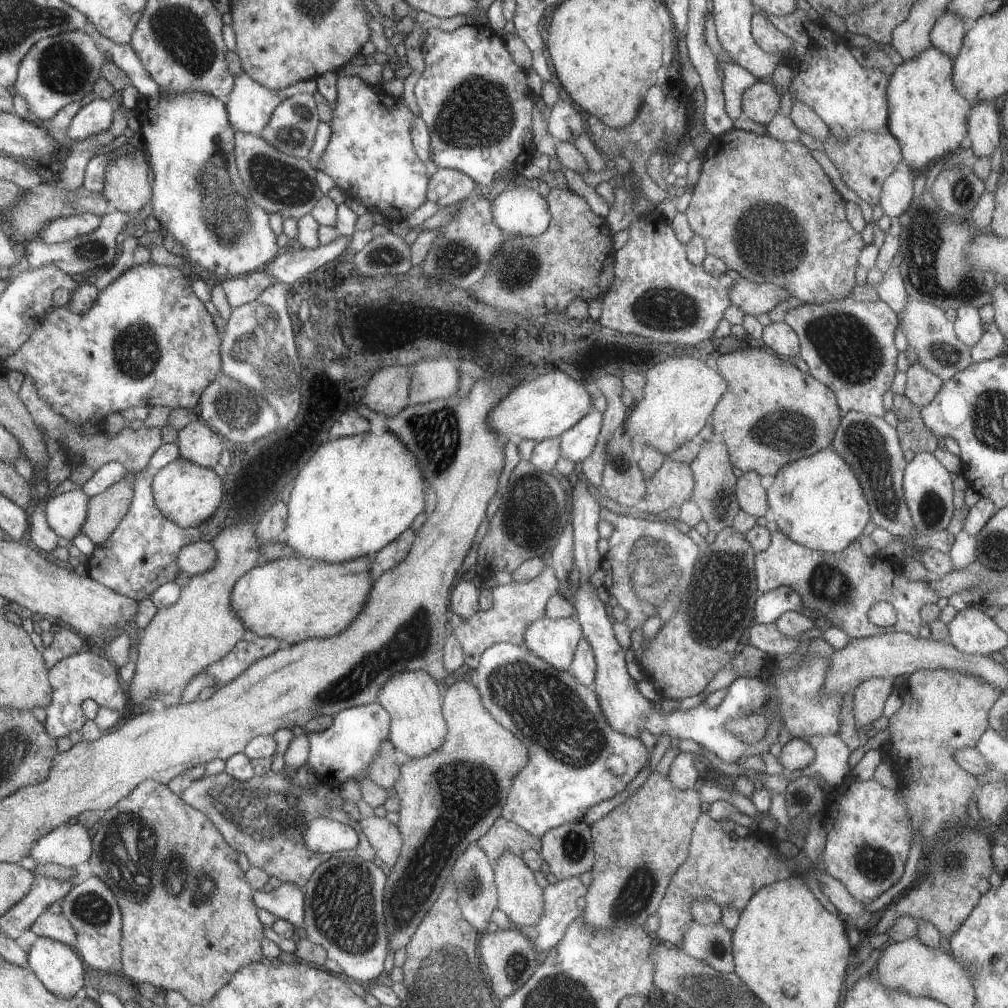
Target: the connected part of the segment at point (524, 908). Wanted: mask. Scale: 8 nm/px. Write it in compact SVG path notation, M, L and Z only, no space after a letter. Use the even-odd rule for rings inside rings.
M504 853L496 862L500 910L504 911L514 928L536 926L545 902L543 889L522 857Z

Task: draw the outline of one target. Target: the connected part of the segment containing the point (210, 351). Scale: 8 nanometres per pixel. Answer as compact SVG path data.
M154 262L134 265L123 272L114 282L111 282L105 289L102 289L92 308L82 314L76 314L67 307L51 307L47 316L40 322L39 327L30 335L24 344L11 357L5 360L8 370L17 370L24 375L34 379L37 391L42 400L45 400L52 408L61 412L68 420L83 425L89 422L94 414L103 414L103 421L107 414L119 412L130 406L167 406L171 409L183 408L195 410L201 400L204 390L210 383L219 378L220 374L220 332L214 326L212 316L206 312L204 304L196 298L192 292L190 279L186 278L178 267L172 265L158 265Z

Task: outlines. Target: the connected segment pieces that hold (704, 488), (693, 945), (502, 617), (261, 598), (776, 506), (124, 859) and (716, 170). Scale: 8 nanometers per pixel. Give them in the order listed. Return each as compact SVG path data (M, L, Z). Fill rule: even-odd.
M721 439L701 442L701 451L689 465L691 466L695 480L691 499L700 508L702 518L709 526L709 530L718 534L721 530L732 527L734 517L741 508L737 503L735 493L737 478L732 469L733 464L729 457L728 446Z
M693 920L683 936L683 946L680 949L708 963L718 972L735 972L732 932L722 923L701 925Z
M549 564L539 577L529 583L517 584L513 581L510 584L492 586L490 590L493 596L493 605L490 610L480 610L469 619L452 614L450 617L452 634L462 645L465 663L469 668L471 670L478 668L482 653L493 644L522 645L526 627L545 616L546 603L552 595L559 592L558 585L558 579L555 578Z
M374 557L337 563L308 558L262 562L237 580L232 610L250 632L259 637L274 637L282 645L293 645L312 637L333 637L364 610L374 584L370 578L373 563Z
M831 447L785 464L767 489L767 503L769 517L778 529L814 551L844 551L870 522L868 501L860 481L844 458Z
M147 780L140 786L134 788L128 796L119 800L116 806L104 811L104 816L99 820L98 832L92 837L93 853L85 868L87 873L98 875L114 892L118 892L118 904L122 904L121 917L122 942L120 974L130 979L133 983L148 983L164 992L180 992L190 1004L207 1005L217 992L224 988L233 979L233 976L249 964L265 961L265 956L260 950L260 942L263 942L265 934L262 934L262 922L258 918L258 910L252 902L252 889L250 883L246 882L244 872L238 866L238 854L236 850L225 840L217 825L199 809L168 789L167 785L158 781Z
M732 129L712 138L710 144L703 152L703 165L700 178L696 184L691 201L685 215L687 216L690 228L695 235L701 236L705 240L706 252L708 255L718 257L727 264L727 268L736 270L745 279L753 283L774 283L782 288L786 287L791 296L800 298L808 304L822 304L826 301L840 300L850 296L850 290L856 286L856 267L859 265L858 259L861 250L864 248L862 236L853 226L848 224L844 214L844 200L838 194L838 190L832 186L830 178L824 174L822 166L810 156L808 147L800 146L800 143L792 141L779 141L771 137L768 133L757 134L752 131Z

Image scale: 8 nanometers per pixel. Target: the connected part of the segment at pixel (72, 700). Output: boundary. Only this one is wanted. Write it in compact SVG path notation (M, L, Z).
M84 650L56 663L49 674L54 687L54 700L45 707L47 715L44 724L50 735L62 738L74 730L80 730L78 708L86 699L95 700L99 707L122 713L128 704L128 698L118 680L118 673L119 669L108 659Z

